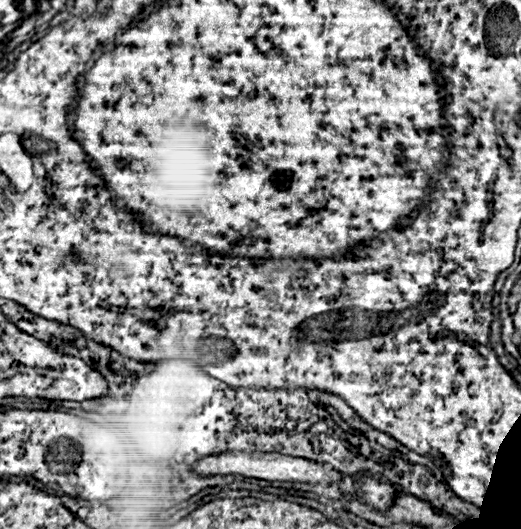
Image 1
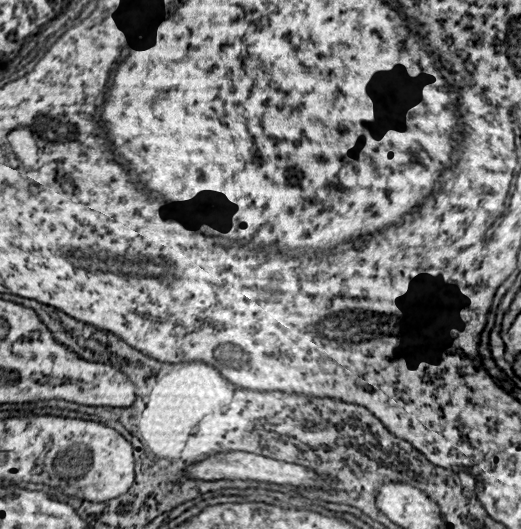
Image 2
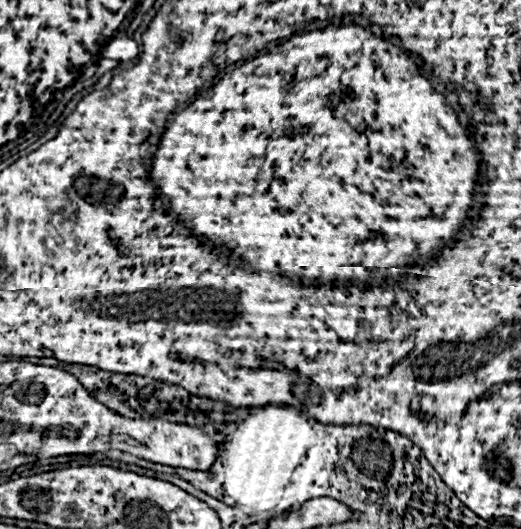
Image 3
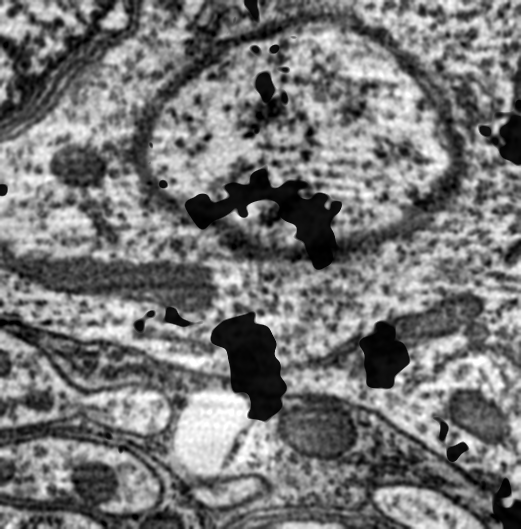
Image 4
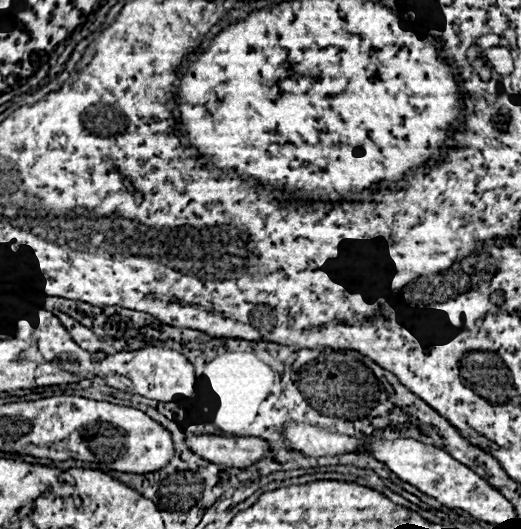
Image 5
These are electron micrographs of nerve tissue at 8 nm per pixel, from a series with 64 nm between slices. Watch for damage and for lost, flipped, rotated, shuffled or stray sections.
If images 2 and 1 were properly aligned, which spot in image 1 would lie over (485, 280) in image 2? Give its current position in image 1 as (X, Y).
(486, 271)

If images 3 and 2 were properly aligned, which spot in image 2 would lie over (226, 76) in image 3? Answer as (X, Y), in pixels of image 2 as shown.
(195, 3)

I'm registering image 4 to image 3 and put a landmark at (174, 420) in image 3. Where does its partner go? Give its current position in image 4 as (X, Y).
(135, 387)

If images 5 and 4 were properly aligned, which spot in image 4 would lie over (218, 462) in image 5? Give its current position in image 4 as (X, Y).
(195, 503)

